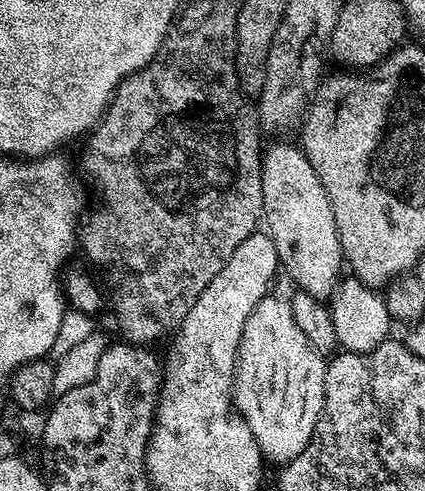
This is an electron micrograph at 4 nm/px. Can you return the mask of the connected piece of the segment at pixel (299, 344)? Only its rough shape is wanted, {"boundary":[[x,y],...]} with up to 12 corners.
{"boundary":[[276,292],[246,320],[232,405],[269,463],[310,444],[326,358]]}

